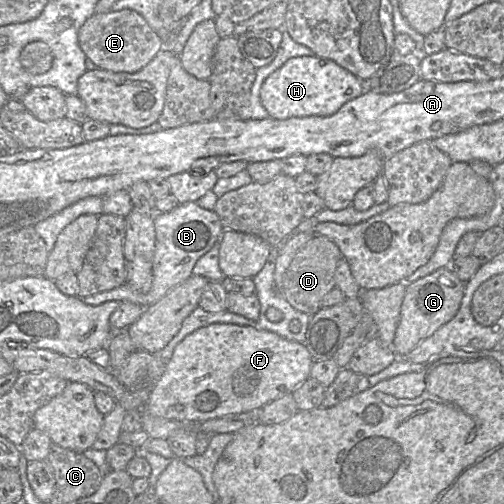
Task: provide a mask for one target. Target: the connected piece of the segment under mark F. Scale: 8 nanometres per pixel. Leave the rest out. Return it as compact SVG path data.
M214 323L193 331L176 345L142 410L155 417L193 422L257 412L271 401L292 395L310 377L312 364L310 353L303 343L255 326Z

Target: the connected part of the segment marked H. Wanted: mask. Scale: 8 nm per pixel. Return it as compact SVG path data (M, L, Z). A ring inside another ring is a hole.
M317 56L294 57L270 74L260 89L260 100L269 118L331 116L345 103L363 94L366 84L330 59Z

